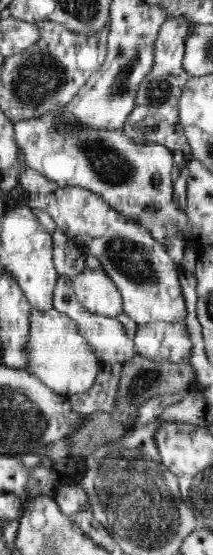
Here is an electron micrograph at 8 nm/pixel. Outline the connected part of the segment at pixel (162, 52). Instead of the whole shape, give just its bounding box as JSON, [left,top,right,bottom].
[123,17,193,210]

